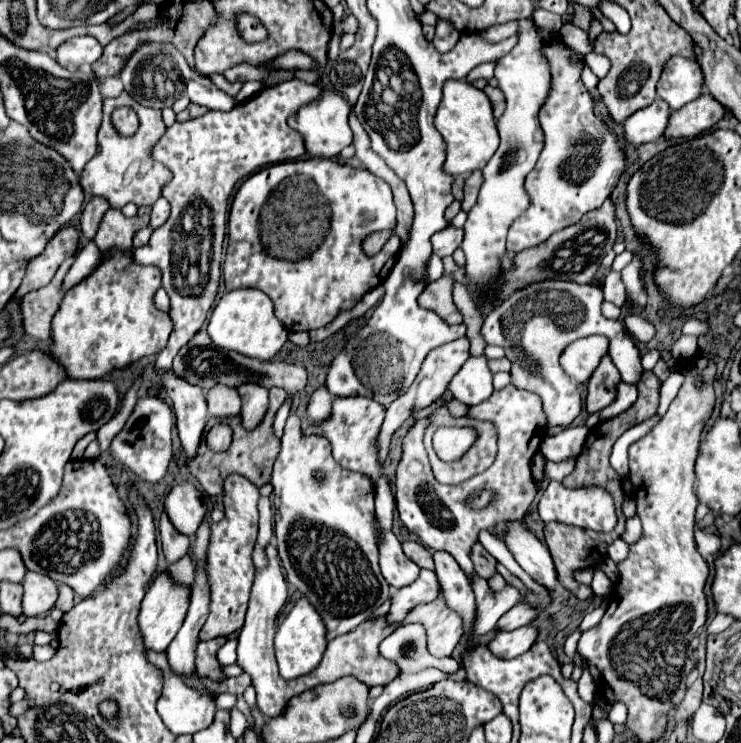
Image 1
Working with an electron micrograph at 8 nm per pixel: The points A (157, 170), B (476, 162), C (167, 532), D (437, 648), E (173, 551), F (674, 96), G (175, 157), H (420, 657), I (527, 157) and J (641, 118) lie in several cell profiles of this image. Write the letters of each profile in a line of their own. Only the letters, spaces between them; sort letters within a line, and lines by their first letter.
A
B
C E
D
F
G
H
I
J

